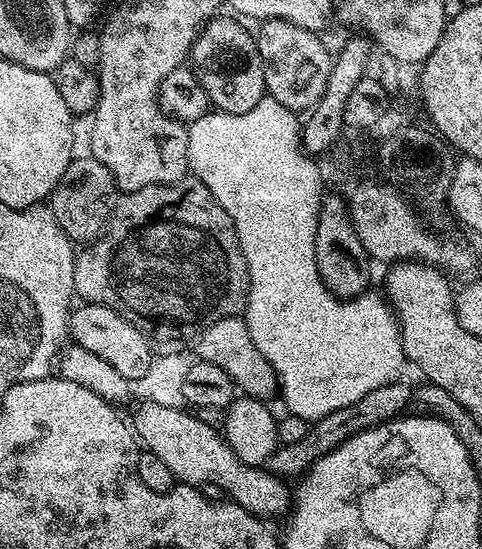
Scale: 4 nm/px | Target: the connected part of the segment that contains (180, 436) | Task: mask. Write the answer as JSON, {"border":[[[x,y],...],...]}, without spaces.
{"border":[[[143,400],[138,403],[133,421],[133,433],[153,456],[165,460],[176,483],[201,488],[205,484],[217,486],[229,493],[232,501],[250,511],[256,517],[270,518],[279,506],[288,505],[289,486],[286,481],[268,469],[245,464],[228,446],[222,433],[203,424],[194,413],[177,407],[162,407],[161,404]]]}

